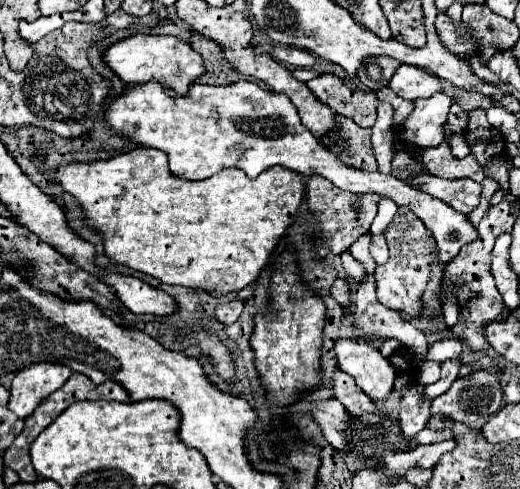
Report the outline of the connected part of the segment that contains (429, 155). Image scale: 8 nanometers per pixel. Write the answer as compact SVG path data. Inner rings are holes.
M445 123L445 141L441 141L441 145L437 145L433 149L417 147L423 165L431 167L431 175L435 175L435 177L445 177L445 179L469 177L469 179L481 183L485 179L483 167L477 163L477 159L473 159L471 153L463 159L457 159L451 155L451 145L449 145L451 135L453 133L449 129L449 123Z

